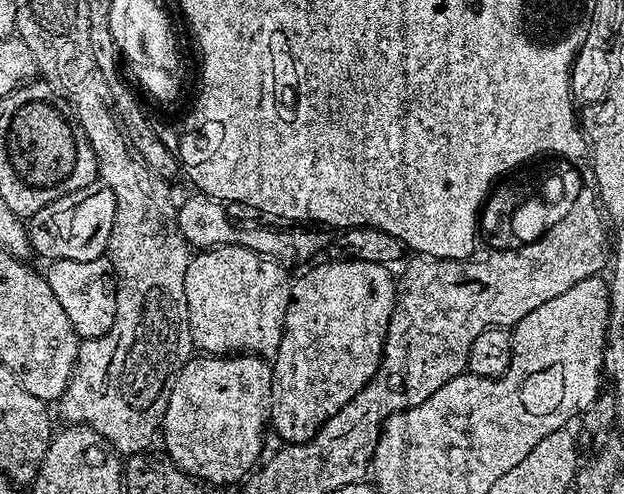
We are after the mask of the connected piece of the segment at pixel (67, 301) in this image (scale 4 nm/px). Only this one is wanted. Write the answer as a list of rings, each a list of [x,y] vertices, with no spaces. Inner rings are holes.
[[[102,258],[91,262],[75,262],[74,260],[50,260],[44,269],[45,280],[51,286],[55,298],[59,298],[59,306],[67,313],[67,319],[77,331],[78,337],[90,340],[99,338],[111,330],[117,320],[117,287],[119,281],[115,275],[114,265]]]

